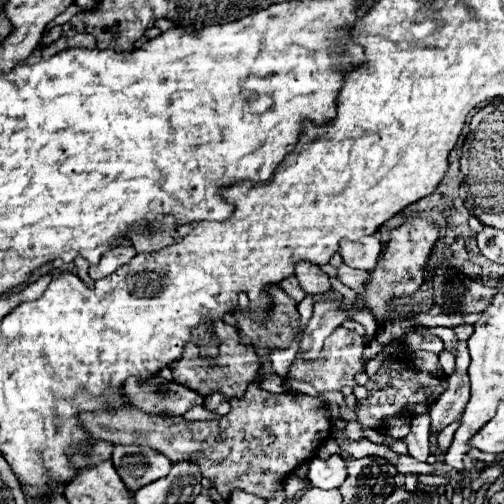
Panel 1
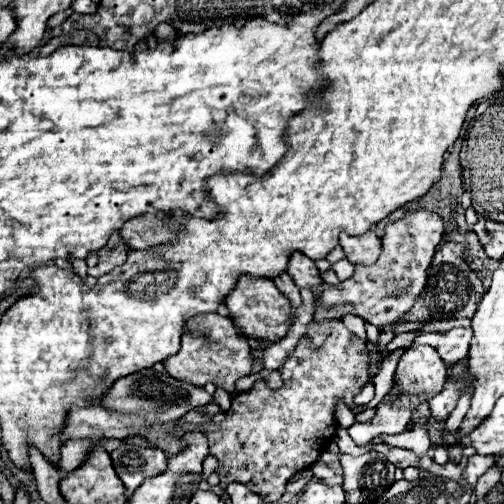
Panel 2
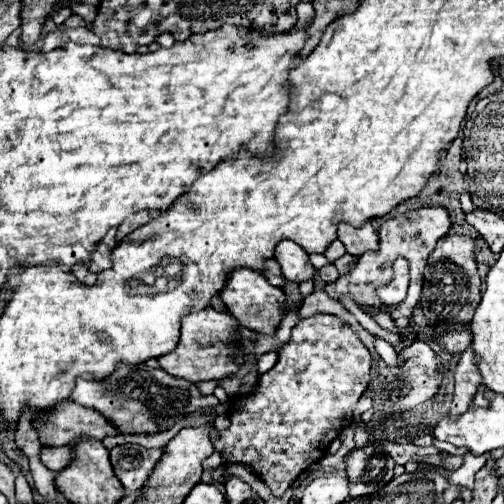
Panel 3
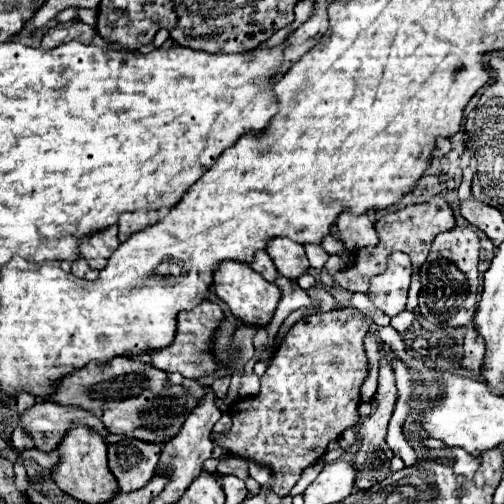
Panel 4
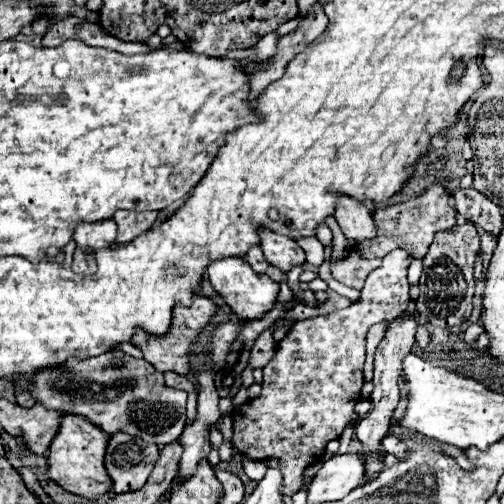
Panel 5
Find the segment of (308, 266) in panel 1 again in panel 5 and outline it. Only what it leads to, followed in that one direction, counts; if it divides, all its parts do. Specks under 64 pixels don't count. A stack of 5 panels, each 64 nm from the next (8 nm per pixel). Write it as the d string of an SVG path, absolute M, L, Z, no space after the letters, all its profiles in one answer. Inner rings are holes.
M260 228L260 248L270 264L274 264L278 270L288 272L296 264L304 264L304 250L296 244L296 240L276 234L268 228Z

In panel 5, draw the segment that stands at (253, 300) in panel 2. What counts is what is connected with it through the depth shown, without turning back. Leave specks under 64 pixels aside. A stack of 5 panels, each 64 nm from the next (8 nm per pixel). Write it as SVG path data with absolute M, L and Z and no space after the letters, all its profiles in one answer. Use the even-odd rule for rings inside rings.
M238 256L214 260L208 266L208 278L210 278L212 288L224 298L224 302L232 308L232 312L240 320L262 318L264 312L268 312L276 304L276 296L278 296L278 290L280 290L274 280L270 280L266 274L256 274L250 268L250 264L244 258L238 258Z

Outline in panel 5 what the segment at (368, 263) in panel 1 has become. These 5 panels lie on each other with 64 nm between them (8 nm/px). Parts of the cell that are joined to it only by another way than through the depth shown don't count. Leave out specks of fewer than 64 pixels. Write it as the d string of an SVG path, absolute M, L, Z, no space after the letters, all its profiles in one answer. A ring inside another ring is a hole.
M346 194L336 196L334 218L338 220L344 236L350 240L350 244L358 244L360 240L368 240L368 238L376 236L376 226L374 226L370 210L366 208L364 202L360 202L352 196L346 196Z

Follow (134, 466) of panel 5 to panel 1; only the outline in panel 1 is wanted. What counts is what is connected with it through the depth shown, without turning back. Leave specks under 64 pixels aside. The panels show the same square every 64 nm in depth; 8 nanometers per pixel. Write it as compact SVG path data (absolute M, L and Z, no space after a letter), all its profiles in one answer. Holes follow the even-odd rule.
M116 446L112 452L112 464L130 492L166 476L172 466L162 452L146 446Z

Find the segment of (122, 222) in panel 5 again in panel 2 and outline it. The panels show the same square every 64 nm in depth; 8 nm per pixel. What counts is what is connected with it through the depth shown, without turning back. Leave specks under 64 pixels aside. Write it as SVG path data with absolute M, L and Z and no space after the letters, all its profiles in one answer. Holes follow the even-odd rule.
M142 214L142 216L130 218L120 228L120 238L136 250L138 248L142 250L142 248L148 248L160 242L168 242L172 240L172 236L174 232L166 228L156 214Z

